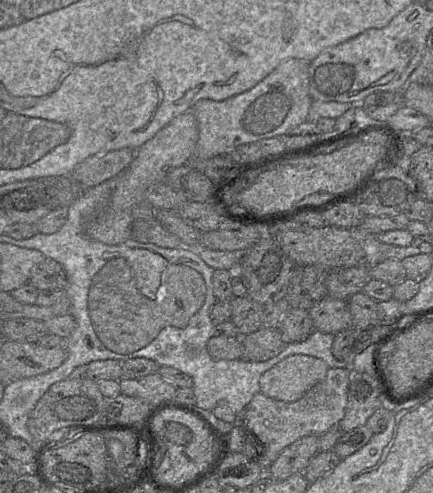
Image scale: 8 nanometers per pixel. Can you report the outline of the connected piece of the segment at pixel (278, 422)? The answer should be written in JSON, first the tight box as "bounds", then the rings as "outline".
{"bounds":[233,368,350,469],"outline":[[[329,368],[326,377],[295,402],[274,400],[259,392],[252,398],[244,410],[236,415],[233,425],[241,427],[243,431],[251,431],[265,445],[265,458],[259,461],[259,463],[267,469],[277,459],[280,453],[292,443],[306,436],[320,436],[338,425],[346,413],[349,378],[350,369]]]}

